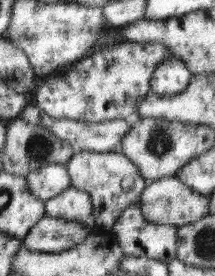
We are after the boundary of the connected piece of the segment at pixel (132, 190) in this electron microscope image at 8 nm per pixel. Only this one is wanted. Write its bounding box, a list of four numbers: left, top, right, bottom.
[65,150,148,231]

